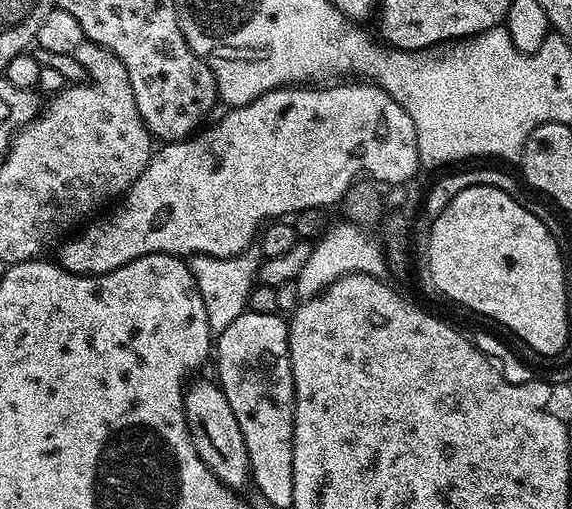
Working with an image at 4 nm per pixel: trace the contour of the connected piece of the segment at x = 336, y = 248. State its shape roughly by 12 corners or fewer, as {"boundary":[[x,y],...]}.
{"boundary":[[354,223],[329,226],[295,283],[312,299],[347,275],[384,279],[384,248]]}

